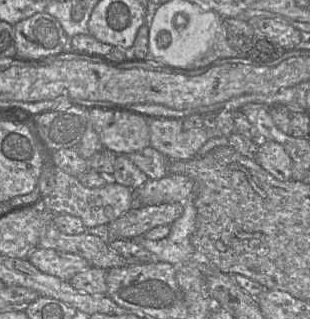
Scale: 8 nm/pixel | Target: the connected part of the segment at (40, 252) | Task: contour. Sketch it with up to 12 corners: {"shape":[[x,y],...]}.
{"shape":[[38,246],[27,260],[68,282],[92,267],[77,254]]}

